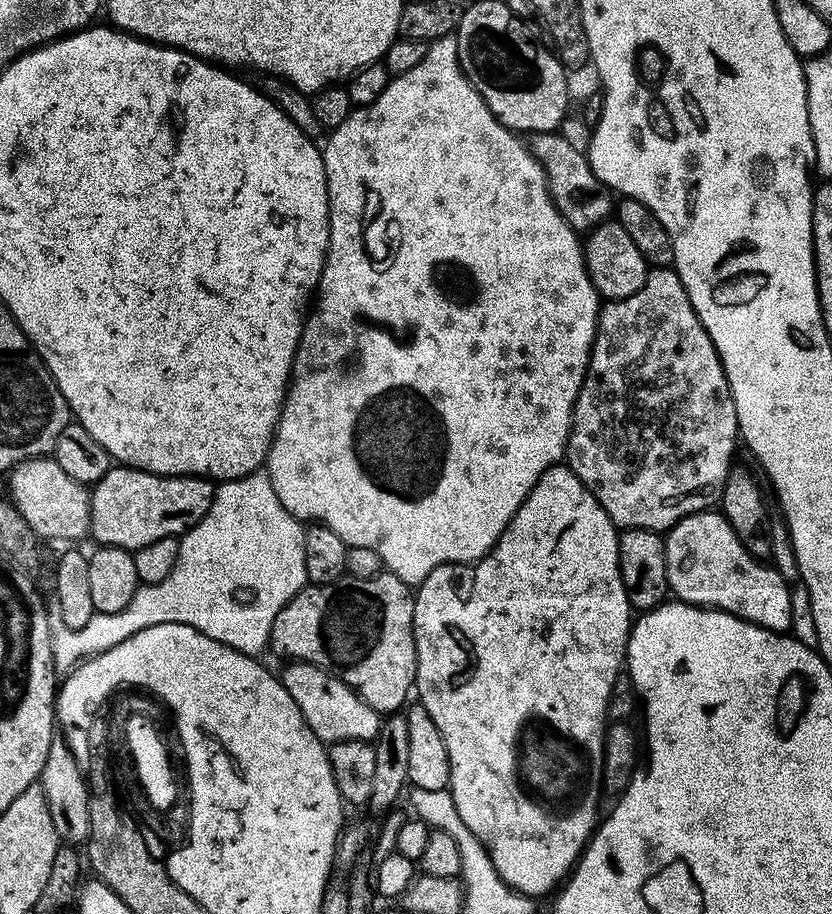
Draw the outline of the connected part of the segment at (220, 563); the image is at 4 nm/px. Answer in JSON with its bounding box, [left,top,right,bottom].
[47,471,308,674]

